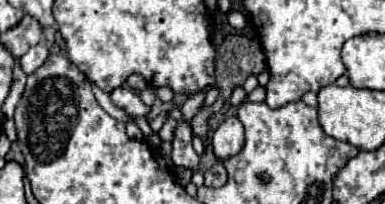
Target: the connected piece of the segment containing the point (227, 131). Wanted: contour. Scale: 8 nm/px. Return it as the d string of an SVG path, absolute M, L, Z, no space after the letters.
M228 117L212 137L212 149L218 159L228 159L238 155L244 147L244 127L238 117Z

